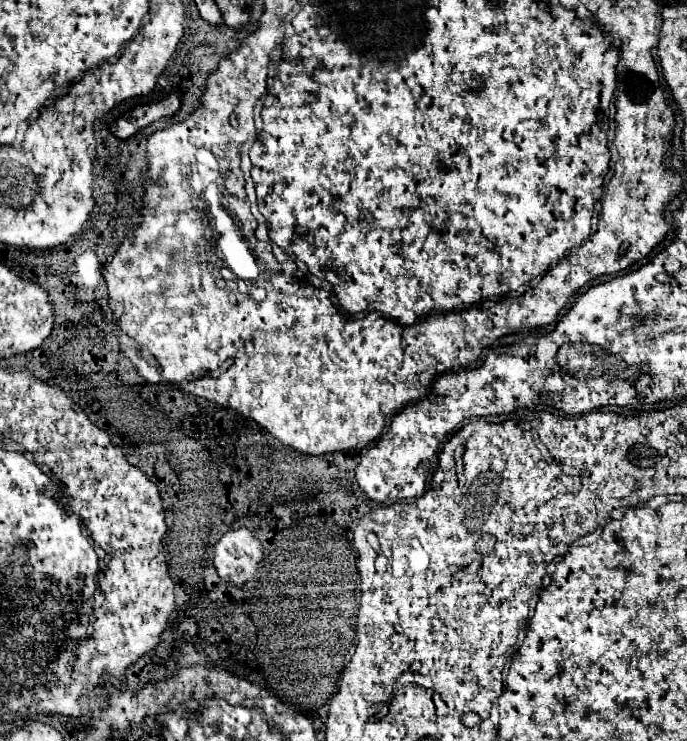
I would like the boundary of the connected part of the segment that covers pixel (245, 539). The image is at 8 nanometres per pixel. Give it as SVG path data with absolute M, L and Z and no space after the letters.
M236 529L226 533L214 547L214 567L220 579L244 585L262 561L262 543L248 531Z

